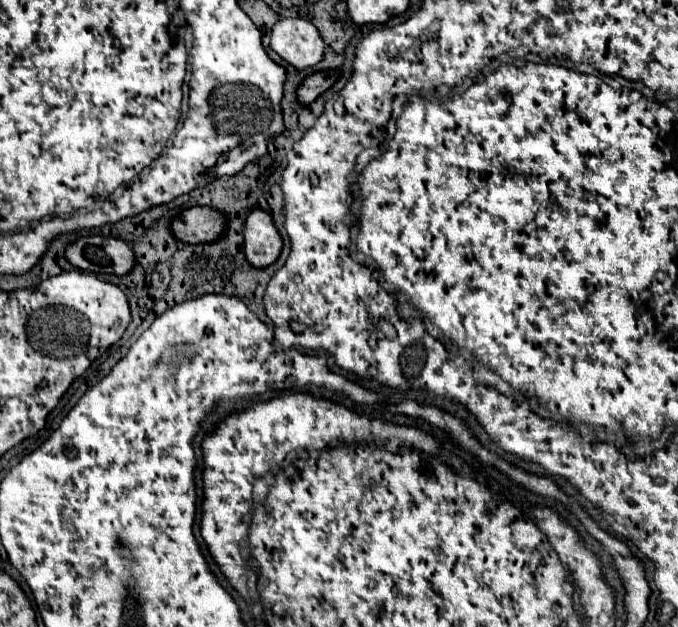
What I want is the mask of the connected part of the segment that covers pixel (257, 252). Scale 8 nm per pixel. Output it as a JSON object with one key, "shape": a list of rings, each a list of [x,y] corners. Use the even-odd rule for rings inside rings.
{"shape":[[[254,209],[244,223],[244,255],[254,267],[272,265],[282,249],[282,239],[272,223],[272,217]]]}

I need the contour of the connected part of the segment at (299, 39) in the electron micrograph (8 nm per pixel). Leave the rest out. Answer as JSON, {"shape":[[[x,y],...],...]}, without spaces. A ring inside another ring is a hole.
{"shape":[[[280,19],[270,31],[270,49],[302,71],[322,59],[324,43],[308,19]]]}

